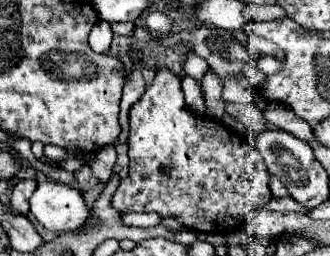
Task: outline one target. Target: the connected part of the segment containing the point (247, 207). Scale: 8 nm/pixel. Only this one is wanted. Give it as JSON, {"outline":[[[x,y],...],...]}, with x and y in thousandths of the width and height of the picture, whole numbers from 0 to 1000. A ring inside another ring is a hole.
{"outline":[[[482,266],[439,344],[433,375],[391,430],[391,688],[361,719],[342,766],[342,813],[391,828],[482,828],[500,844],[536,844],[555,883],[597,906],[658,906],[658,867],[712,867],[712,898],[739,871],[742,840],[791,813],[827,773],[815,734],[809,648],[736,531],[694,516],[670,469],[591,453],[567,430],[548,352],[548,313],[506,266]]]}

